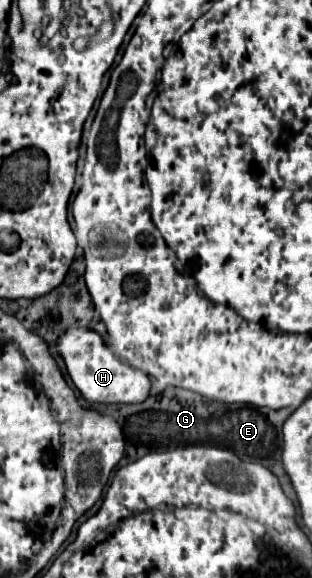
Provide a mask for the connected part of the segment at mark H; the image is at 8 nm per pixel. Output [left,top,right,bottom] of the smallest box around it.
[58,326,150,404]

